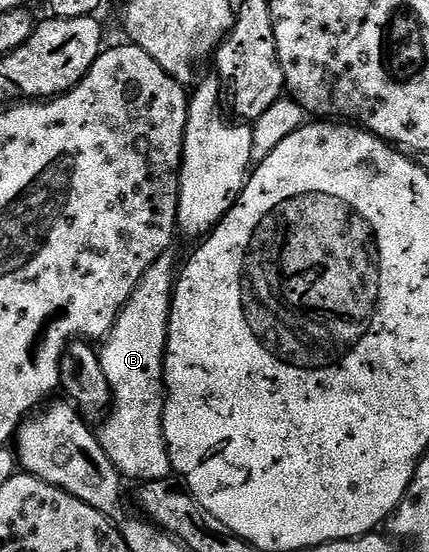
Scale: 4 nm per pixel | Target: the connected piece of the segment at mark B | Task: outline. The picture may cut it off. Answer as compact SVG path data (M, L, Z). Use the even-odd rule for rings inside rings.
M175 253L161 256L142 276L134 288L124 310L116 318L114 328L99 347L102 372L110 380L112 389L112 408L99 427L98 437L106 456L110 456L125 479L137 478L137 483L159 482L173 473L172 461L168 459L168 445L164 439L164 348L168 345L168 317L172 311L172 292L178 277Z

